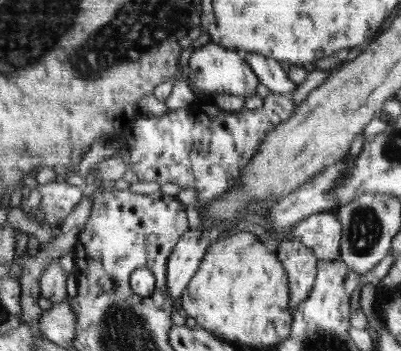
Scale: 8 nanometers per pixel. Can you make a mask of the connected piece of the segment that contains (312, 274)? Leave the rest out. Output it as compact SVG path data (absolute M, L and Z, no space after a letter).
M284 238L278 247L278 257L287 269L291 283L291 312L309 299L317 282L318 262L315 252L297 238Z

